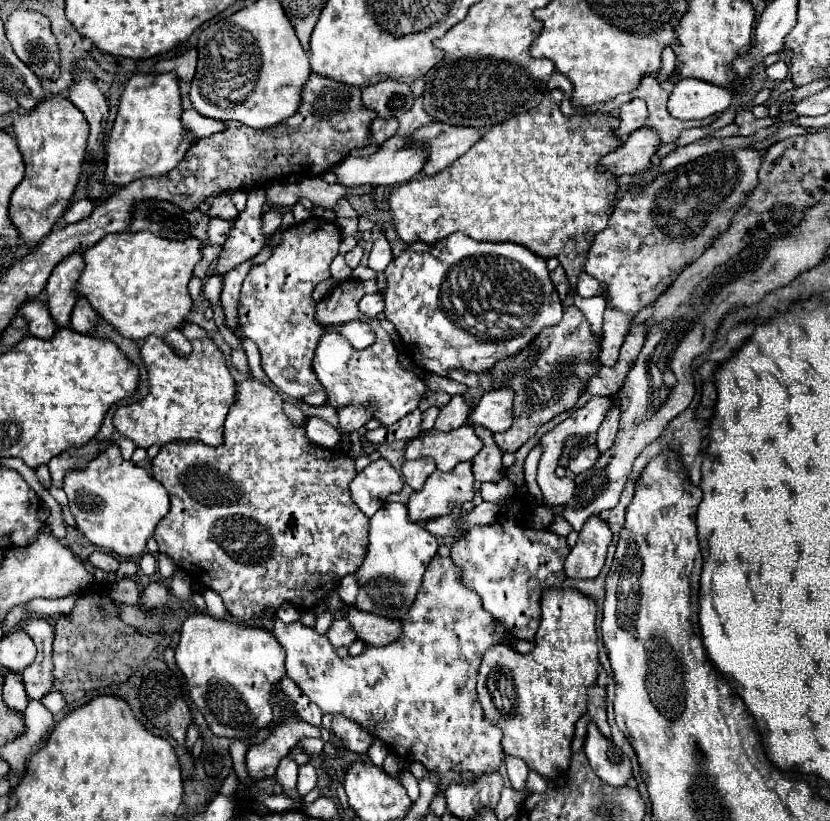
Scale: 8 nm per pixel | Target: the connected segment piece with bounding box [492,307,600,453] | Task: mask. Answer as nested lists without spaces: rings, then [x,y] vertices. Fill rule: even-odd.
[[[568,307],[568,309],[564,309],[564,319],[558,325],[546,327],[546,331],[540,331],[538,339],[534,339],[534,343],[528,349],[498,363],[492,369],[492,385],[496,389],[512,387],[516,393],[514,425],[504,433],[494,433],[494,441],[498,443],[498,447],[504,453],[506,451],[516,453],[538,431],[540,425],[548,423],[552,417],[556,417],[564,411],[574,409],[576,401],[580,397],[582,385],[586,385],[590,381],[590,377],[594,377],[600,369],[600,365],[594,363],[598,359],[598,355],[600,355],[598,339],[592,335],[586,317],[578,311],[578,307]],[[534,347],[542,347],[542,355],[538,355],[538,361],[534,363],[534,367],[530,371],[518,371],[518,363],[522,363],[522,359]],[[504,371],[516,371],[516,375],[504,381],[502,379]]]

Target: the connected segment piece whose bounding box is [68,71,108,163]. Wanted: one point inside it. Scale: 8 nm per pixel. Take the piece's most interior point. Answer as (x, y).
(84, 94)

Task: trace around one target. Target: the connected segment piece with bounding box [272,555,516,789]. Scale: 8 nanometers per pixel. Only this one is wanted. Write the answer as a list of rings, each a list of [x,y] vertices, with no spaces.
[[[440,555],[430,561],[414,607],[410,607],[402,627],[404,631],[400,641],[386,647],[366,645],[362,655],[348,655],[344,659],[338,657],[326,635],[316,633],[300,621],[284,625],[276,619],[272,633],[286,649],[286,671],[290,679],[310,701],[314,701],[324,713],[342,715],[362,725],[372,737],[386,741],[386,745],[404,761],[422,763],[428,771],[438,775],[440,789],[448,789],[450,783],[472,783],[474,777],[498,771],[500,763],[504,761],[500,747],[502,731],[494,727],[482,711],[476,695],[476,677],[484,653],[498,643],[514,647],[516,637],[512,635],[512,639],[508,639],[504,635],[508,629],[484,611],[478,593],[470,591],[470,587],[462,583],[462,571],[450,557]]]

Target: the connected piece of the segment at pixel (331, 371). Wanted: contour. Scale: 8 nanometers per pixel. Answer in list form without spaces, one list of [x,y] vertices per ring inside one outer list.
[[[378,321],[372,323],[376,329],[376,343],[364,351],[354,349],[340,333],[328,331],[322,335],[316,353],[314,353],[314,373],[318,375],[320,383],[326,387],[328,405],[344,407],[344,405],[376,405],[374,417],[382,421],[382,425],[394,425],[404,415],[418,407],[426,387],[424,383],[404,371],[398,363],[398,351],[390,339],[390,335],[380,327]]]

